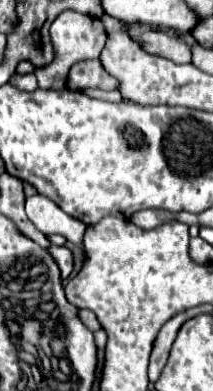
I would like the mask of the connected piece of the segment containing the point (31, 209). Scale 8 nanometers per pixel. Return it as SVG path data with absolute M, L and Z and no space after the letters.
M43 196L27 198L27 216L43 234L61 234L69 242L73 242L79 250L85 250L83 236L87 226L63 214L63 210L59 210L57 204L53 204L51 200Z

